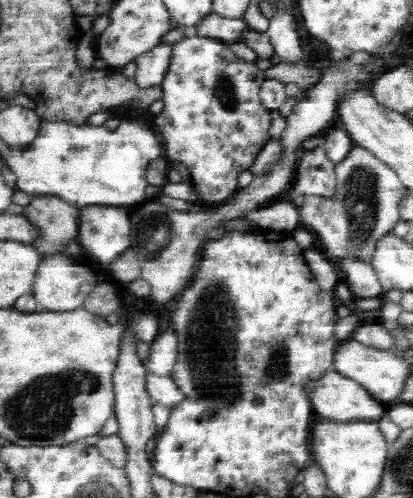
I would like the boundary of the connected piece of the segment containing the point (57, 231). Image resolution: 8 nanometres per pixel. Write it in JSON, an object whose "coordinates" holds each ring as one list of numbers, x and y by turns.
{"coordinates":[[56,195,33,196,22,215,43,231,41,245,34,245,43,258,66,242,74,240,81,229,82,210]]}

